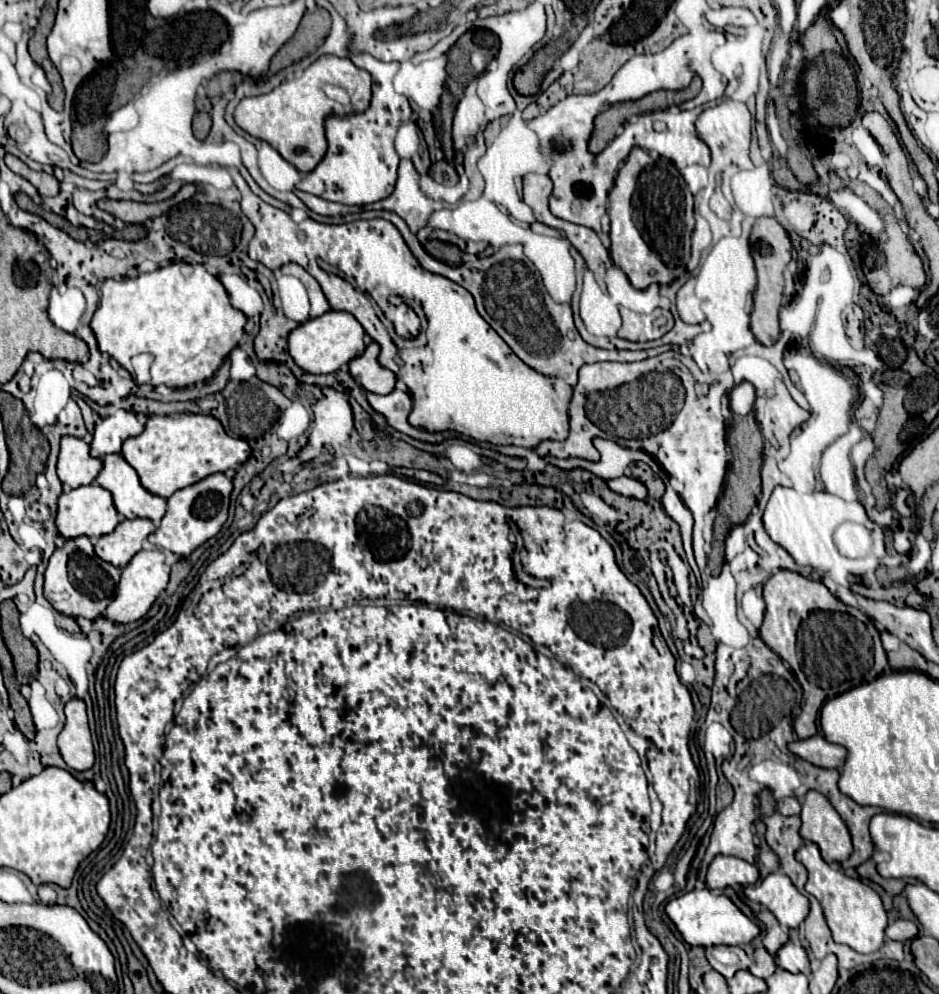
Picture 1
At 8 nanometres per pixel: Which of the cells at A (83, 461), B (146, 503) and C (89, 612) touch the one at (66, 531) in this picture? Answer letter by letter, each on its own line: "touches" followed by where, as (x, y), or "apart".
A: touches (79, 486)
B: touches (111, 496)
C: touches (78, 536)

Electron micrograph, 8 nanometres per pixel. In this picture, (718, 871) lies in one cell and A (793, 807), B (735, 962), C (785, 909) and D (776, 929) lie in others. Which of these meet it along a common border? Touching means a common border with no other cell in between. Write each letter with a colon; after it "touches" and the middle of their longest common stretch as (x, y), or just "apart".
A: apart
B: apart
C: touches (749, 885)
D: apart

